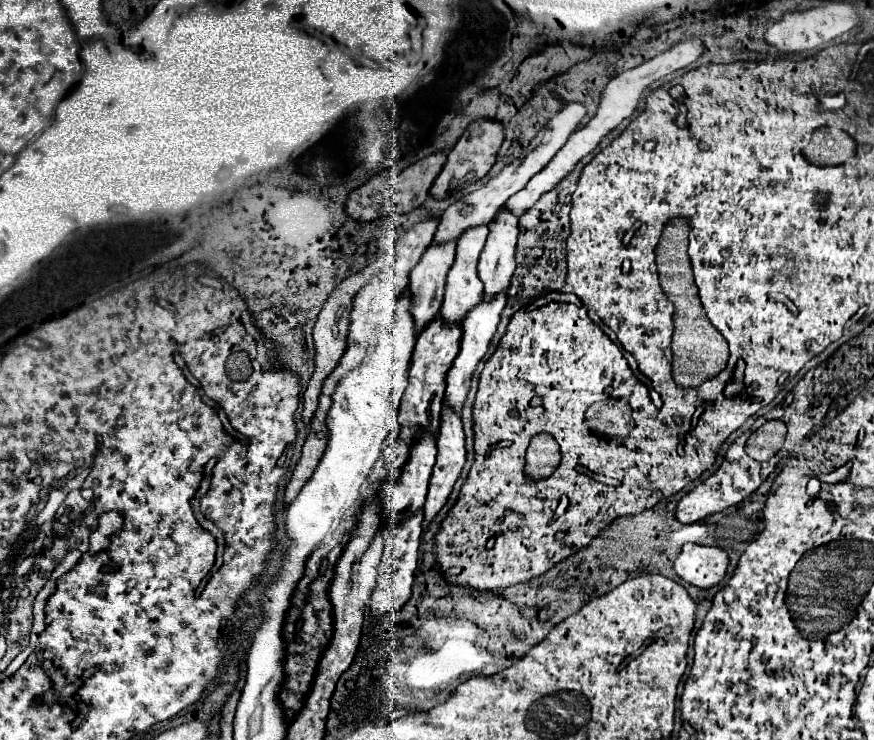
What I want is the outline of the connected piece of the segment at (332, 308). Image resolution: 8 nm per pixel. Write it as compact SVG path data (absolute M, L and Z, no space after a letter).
M364 268L360 270L358 274L346 278L344 282L340 282L332 294L326 298L320 314L318 314L318 320L314 324L314 330L312 330L312 336L314 336L314 346L316 346L316 356L314 356L314 362L316 362L316 370L308 382L308 388L304 392L304 410L302 410L302 418L306 422L306 426L310 426L310 420L314 416L314 410L316 410L316 402L318 402L318 394L320 394L320 386L324 382L324 378L336 368L340 356L344 354L346 350L346 334L348 334L348 316L350 316L350 308L352 308L352 294L356 290L360 290L360 286L364 286L368 280L372 278L372 270L370 268Z

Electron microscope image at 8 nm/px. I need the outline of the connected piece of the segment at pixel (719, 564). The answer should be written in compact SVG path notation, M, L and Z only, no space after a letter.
M684 544L674 562L674 570L686 582L698 588L712 588L724 580L730 558L726 550L702 544Z

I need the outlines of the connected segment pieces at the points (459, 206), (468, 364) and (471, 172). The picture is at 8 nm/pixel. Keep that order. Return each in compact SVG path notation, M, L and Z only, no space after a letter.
M566 102L562 106L562 110L558 110L550 122L536 134L536 138L524 148L522 156L518 156L514 162L510 162L508 166L504 166L500 170L498 176L494 176L492 180L486 182L486 186L474 190L474 192L468 192L466 196L462 196L460 200L454 200L448 210L442 214L442 220L438 224L438 230L434 234L434 240L438 242L446 242L446 240L456 240L464 230L472 228L472 226L478 226L478 224L488 224L496 210L512 196L516 194L518 190L522 190L526 184L528 184L528 178L532 178L532 174L538 174L550 160L552 156L564 146L564 142L570 138L570 134L580 126L582 118L588 114L586 106L582 102Z
M506 290L490 296L488 300L486 300L486 294L482 294L482 300L466 314L466 318L464 318L464 322L462 322L464 334L462 334L462 342L460 342L460 354L456 356L452 368L448 370L448 376L446 376L446 382L448 382L448 384L446 384L444 404L450 404L454 410L460 410L462 404L464 404L464 400L466 400L466 392L468 392L468 388L470 388L470 378L472 378L478 362L484 358L484 354L486 354L486 350L488 350L488 344L490 344L490 340L492 340L492 336L494 336L494 332L496 332L498 322L500 322L500 312L502 312L504 306L506 306L506 298L508 298Z
M480 118L480 120L470 122L466 132L460 136L456 146L448 154L448 160L446 160L442 172L438 174L438 178L434 180L430 192L438 198L444 198L448 194L448 188L464 186L468 182L474 182L474 180L480 180L482 176L486 176L486 172L492 168L492 164L496 160L502 138L504 138L504 122L490 120L490 118Z

